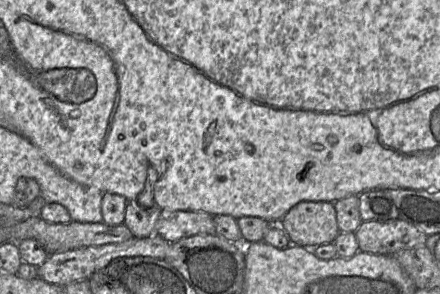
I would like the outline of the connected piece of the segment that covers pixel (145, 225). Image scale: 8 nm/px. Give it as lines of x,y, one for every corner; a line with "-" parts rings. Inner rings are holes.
130,200
126,204
123,224
131,231
133,237
145,238
155,234
155,225
161,213
158,206

